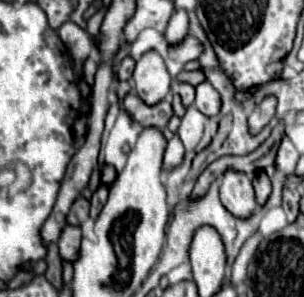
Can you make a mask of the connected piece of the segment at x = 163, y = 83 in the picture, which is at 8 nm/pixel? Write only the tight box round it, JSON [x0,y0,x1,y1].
[134,50,172,106]

